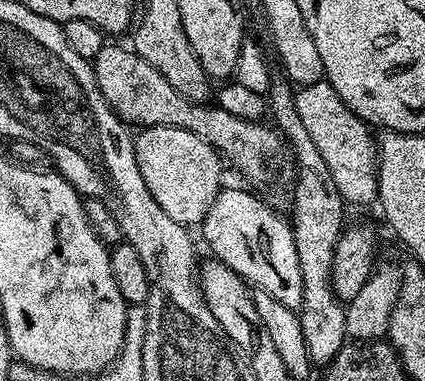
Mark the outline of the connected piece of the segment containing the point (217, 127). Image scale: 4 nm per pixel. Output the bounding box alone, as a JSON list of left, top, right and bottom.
[91,44,296,187]

